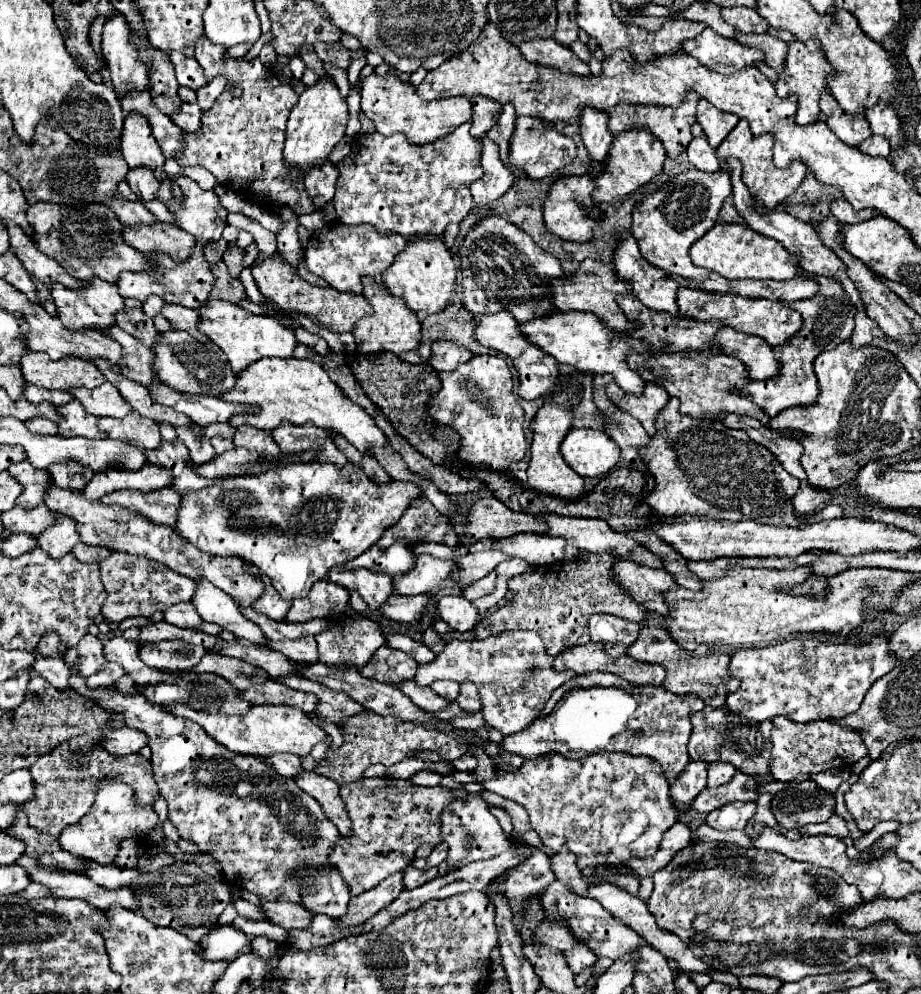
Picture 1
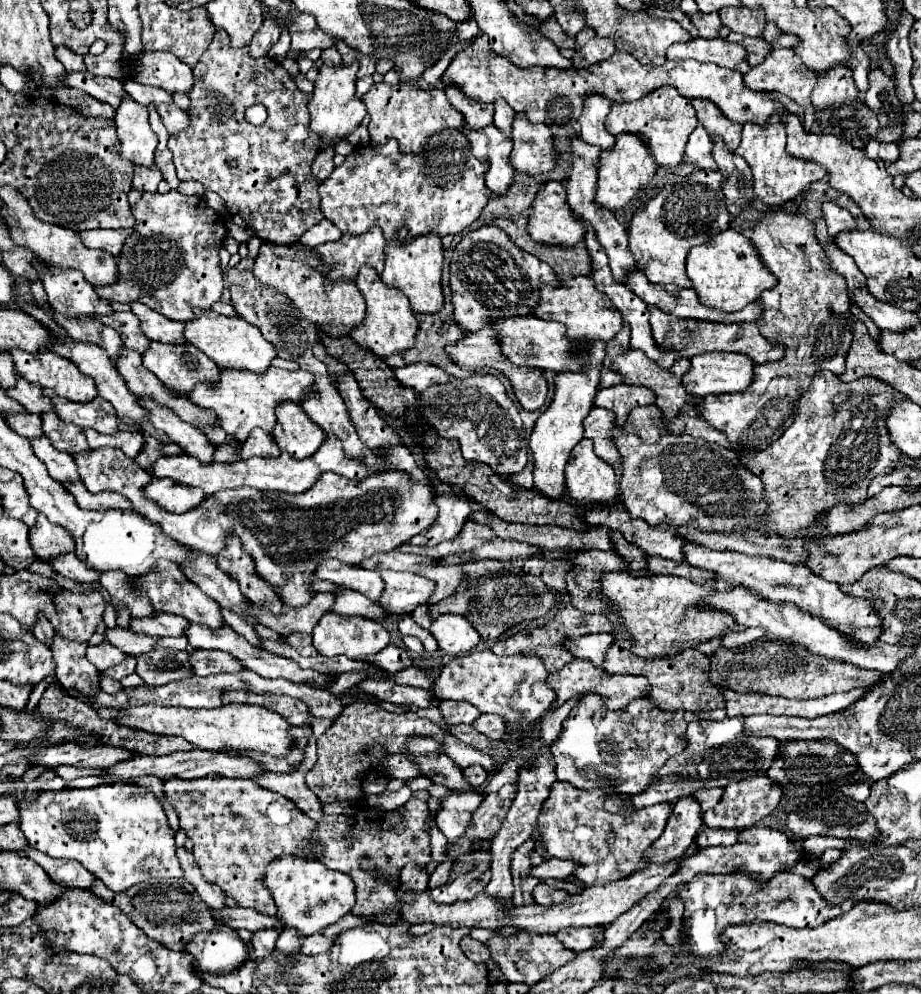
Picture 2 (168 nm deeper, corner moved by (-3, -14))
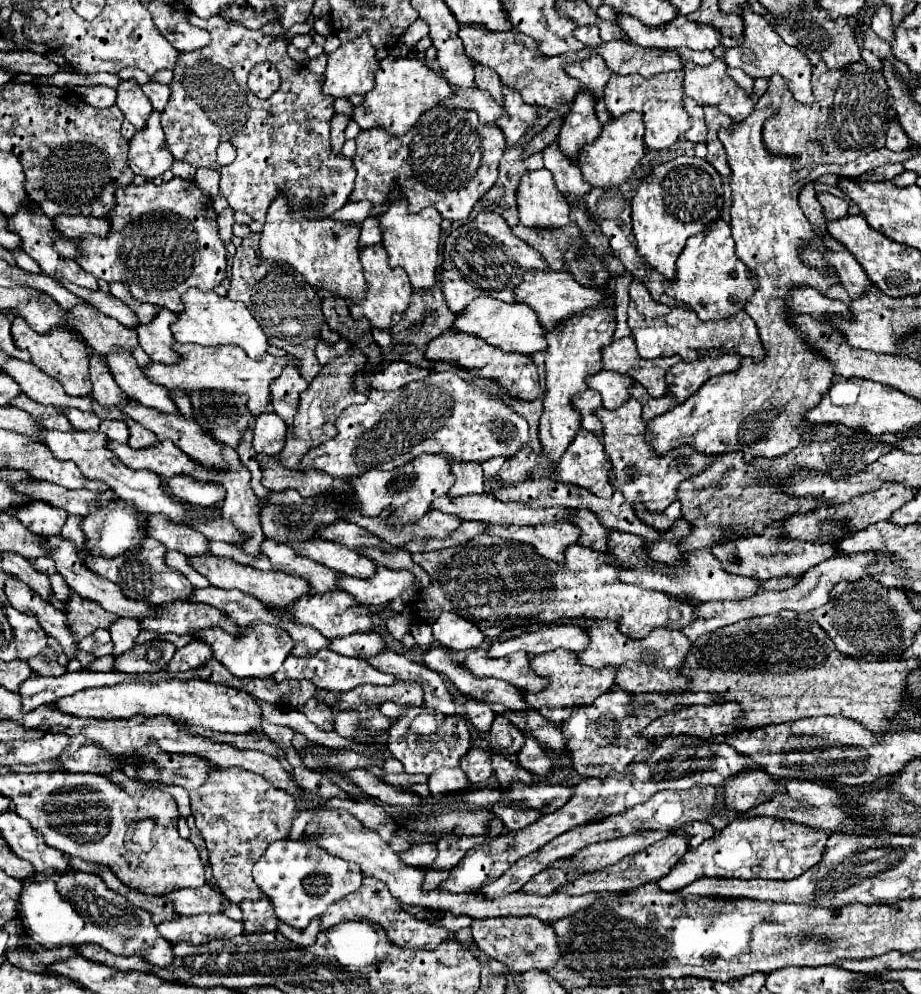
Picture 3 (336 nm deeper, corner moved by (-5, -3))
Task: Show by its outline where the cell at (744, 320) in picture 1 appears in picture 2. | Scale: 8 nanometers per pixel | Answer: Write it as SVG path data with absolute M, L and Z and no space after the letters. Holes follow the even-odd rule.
M650 306L650 324L652 324L652 334L658 346L674 346L678 350L678 358L692 358L696 354L706 354L706 352L738 352L746 354L752 362L756 364L766 364L780 360L784 356L782 346L772 346L762 334L758 332L758 326L754 322L736 322L736 324L720 324L720 322L698 322L690 318L678 318L672 314L666 314L658 310L656 306Z

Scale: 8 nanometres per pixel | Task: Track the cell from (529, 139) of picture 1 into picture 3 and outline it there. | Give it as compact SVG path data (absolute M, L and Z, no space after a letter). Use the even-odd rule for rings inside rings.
M504 87L504 119L500 119L500 129L506 135L506 143L510 147L516 147L518 139L534 127L538 119L536 107L522 101L522 95L518 91L512 91Z

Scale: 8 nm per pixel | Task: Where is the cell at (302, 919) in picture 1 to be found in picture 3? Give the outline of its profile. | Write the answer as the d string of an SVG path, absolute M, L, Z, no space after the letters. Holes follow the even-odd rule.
M202 885L196 889L180 889L168 895L178 915L218 915L226 909L226 897L210 889L210 885Z

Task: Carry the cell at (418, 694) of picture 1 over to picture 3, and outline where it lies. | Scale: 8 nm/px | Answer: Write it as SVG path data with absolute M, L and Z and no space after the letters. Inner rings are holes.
M330 649L318 651L316 655L310 655L308 659L288 655L288 659L284 661L284 665L276 671L274 679L276 681L284 681L284 679L308 679L318 689L330 689L330 691L342 691L342 693L350 691L350 689L354 689L358 685L364 685L364 683L370 683L370 685L394 685L398 681L396 675L382 673L382 671L374 669L368 661L362 661L362 659L356 659L356 657L344 657L344 655L334 653Z

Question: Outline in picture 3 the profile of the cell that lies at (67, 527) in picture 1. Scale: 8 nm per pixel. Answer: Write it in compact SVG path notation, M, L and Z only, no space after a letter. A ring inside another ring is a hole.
M34 501L28 505L28 509L18 511L16 515L24 527L28 527L34 535L60 535L60 529L64 527L68 513L60 507L52 507L44 501Z

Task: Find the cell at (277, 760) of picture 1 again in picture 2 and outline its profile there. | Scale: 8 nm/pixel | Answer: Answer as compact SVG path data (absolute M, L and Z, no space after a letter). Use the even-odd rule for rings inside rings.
M190 750L190 752L174 752L174 754L166 754L166 756L136 754L134 758L126 760L126 762L118 762L118 764L106 768L100 776L108 784L108 782L114 780L114 776L124 778L124 780L140 778L140 776L156 776L164 782L166 778L202 778L202 776L208 776L208 774L222 774L222 776L228 776L228 778L258 778L260 772L262 772L262 768L252 758L230 756L230 754L208 752L208 750Z

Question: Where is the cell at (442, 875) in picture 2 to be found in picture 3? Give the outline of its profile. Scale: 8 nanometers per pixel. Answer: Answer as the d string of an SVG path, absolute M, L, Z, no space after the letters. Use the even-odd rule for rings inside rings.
M428 869L426 879L424 879L424 889L432 891L432 887L438 887L442 881L446 881L450 875L448 869Z

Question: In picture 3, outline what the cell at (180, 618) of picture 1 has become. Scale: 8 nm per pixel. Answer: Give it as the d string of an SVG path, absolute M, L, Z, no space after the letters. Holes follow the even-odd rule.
M52 537L52 547L56 547L56 555L52 555L54 563L56 563L56 569L58 573L64 577L64 581L84 599L90 599L90 601L96 601L100 603L106 611L118 615L118 617L132 617L132 619L146 619L154 613L154 605L152 603L136 603L136 599L128 599L120 587L116 587L116 583L104 579L104 577L98 577L96 573L92 573L90 569L86 569L82 565L82 561L78 559L76 551L74 551L74 545L62 537Z

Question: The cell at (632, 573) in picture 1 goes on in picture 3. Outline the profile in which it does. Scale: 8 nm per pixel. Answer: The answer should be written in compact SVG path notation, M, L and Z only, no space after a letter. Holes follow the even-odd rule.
M556 523L556 527L504 527L504 525L488 525L486 533L498 535L502 539L512 539L520 543L528 543L534 551L550 559L554 563L566 563L566 547L578 543L580 529L572 523Z

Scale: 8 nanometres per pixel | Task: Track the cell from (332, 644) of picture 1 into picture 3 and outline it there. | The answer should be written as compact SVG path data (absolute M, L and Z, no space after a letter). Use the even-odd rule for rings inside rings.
M334 591L332 595L310 595L310 597L300 599L292 607L280 609L278 613L282 613L282 611L290 611L300 623L318 629L328 639L346 637L346 635L352 635L352 633L370 633L372 625L374 625L372 623L372 611L370 611L370 607L358 603L346 591Z

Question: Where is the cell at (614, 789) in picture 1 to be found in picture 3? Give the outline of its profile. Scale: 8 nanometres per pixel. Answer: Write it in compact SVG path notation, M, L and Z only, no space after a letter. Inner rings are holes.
M410 707L390 727L386 747L398 761L402 761L406 773L432 775L440 767L458 767L460 757L470 749L470 731L466 719L460 715L440 715L436 711Z

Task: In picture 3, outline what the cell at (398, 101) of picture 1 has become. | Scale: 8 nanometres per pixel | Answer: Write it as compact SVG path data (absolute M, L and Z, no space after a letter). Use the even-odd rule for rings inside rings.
M386 57L380 61L374 71L376 87L364 97L364 105L354 107L354 121L362 129L384 127L390 135L400 137L406 135L414 123L424 115L424 111L440 105L454 91L448 87L446 79L434 71L430 71L420 59L414 57Z

